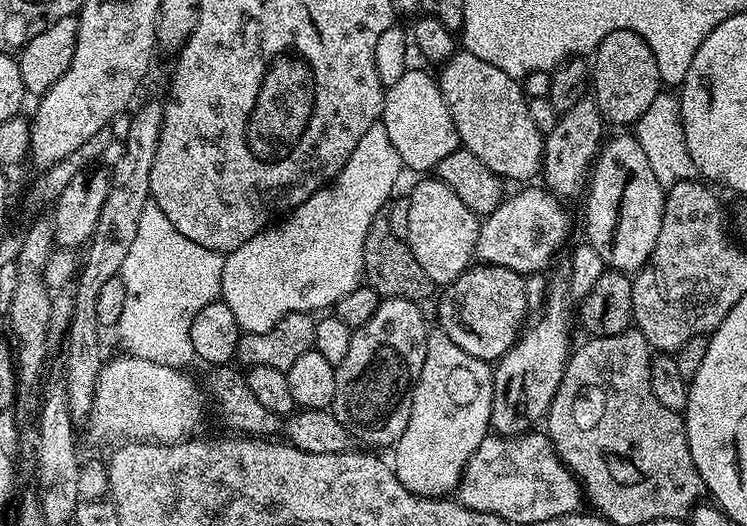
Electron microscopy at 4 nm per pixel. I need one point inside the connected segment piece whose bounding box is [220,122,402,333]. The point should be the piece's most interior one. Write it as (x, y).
(316, 254)

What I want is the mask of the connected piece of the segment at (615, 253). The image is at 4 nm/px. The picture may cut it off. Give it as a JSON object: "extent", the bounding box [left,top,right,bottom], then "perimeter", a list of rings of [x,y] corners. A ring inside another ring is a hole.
{"extent":[584,135,666,274],"perimeter":[[[635,135],[616,136],[605,139],[602,147],[590,169],[590,179],[586,185],[586,197],[588,196],[588,205],[584,208],[584,232],[586,235],[586,243],[594,246],[594,250],[598,250],[598,254],[602,258],[602,262],[613,272],[626,272],[635,274],[639,272],[640,267],[648,261],[650,254],[654,250],[654,242],[658,242],[658,230],[662,230],[662,214],[664,213],[664,198],[666,189],[658,182],[658,178],[654,178],[654,170],[650,170],[650,162],[646,159],[646,150],[642,150],[642,146],[636,141]]]}

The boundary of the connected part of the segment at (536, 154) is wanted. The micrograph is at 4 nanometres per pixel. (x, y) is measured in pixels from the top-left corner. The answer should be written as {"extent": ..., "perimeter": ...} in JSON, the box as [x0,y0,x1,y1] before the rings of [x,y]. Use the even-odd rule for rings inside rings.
{"extent":[438,50,545,182],"perimeter":[[[457,50],[457,52],[447,60],[438,72],[438,83],[442,94],[446,98],[446,106],[450,110],[450,118],[454,118],[454,126],[456,133],[460,135],[460,142],[463,148],[474,154],[496,174],[505,181],[509,180],[526,180],[528,182],[531,176],[539,177],[544,167],[544,137],[545,133],[538,130],[538,126],[534,126],[534,118],[530,118],[530,110],[528,109],[529,97],[524,95],[521,81],[517,77],[506,74],[498,66],[490,66],[490,62],[482,62],[482,58],[478,58],[472,52]]]}

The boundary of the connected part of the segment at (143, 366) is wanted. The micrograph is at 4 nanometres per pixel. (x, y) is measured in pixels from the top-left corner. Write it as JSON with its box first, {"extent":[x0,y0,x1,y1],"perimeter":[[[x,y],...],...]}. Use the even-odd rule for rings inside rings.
{"extent":[86,354,204,444],"perimeter":[[[121,354],[117,360],[109,359],[97,378],[91,415],[86,420],[88,436],[92,440],[116,440],[115,442],[143,442],[146,444],[179,444],[195,437],[204,420],[204,408],[200,405],[200,388],[186,376],[186,372],[146,358]]]}

